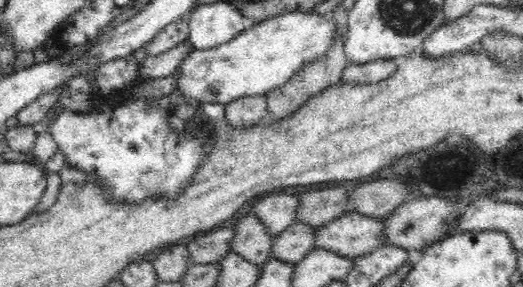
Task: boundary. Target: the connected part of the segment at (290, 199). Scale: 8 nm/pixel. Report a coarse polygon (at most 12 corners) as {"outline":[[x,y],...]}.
{"outline":[[277,193],[253,208],[276,236],[296,223],[299,197]]}

